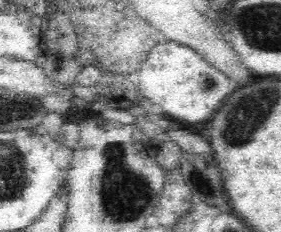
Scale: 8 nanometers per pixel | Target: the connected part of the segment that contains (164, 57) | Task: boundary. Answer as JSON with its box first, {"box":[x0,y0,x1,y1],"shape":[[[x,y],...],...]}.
{"box":[137,40,238,127],"shape":[[[169,40],[155,42],[143,62],[138,64],[137,71],[139,71],[137,90],[145,96],[145,102],[176,125],[189,122],[193,124],[201,122],[201,127],[206,125],[224,99],[238,86],[236,80],[215,68],[206,58],[201,58],[193,48]]]}

